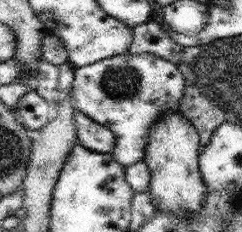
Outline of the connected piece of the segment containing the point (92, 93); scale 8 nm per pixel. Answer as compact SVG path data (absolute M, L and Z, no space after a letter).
M130 51L74 70L73 105L114 135L116 146L110 154L120 165L127 167L142 161L152 125L180 107L186 89L184 74L162 57Z

